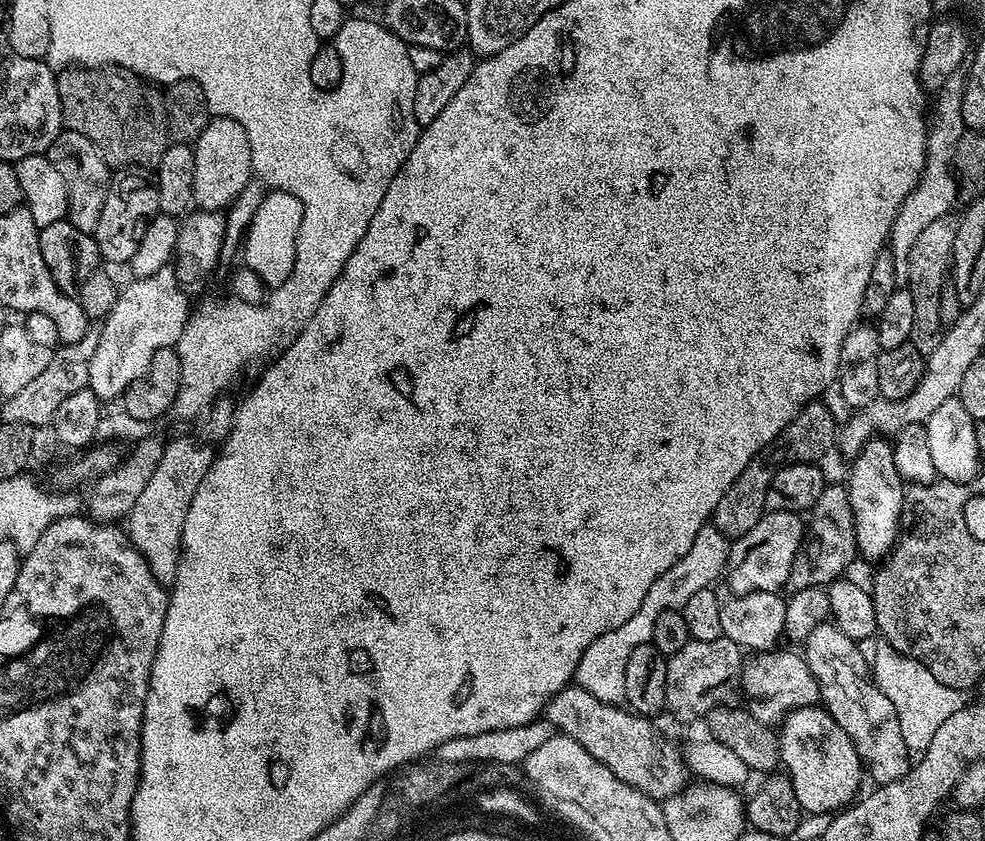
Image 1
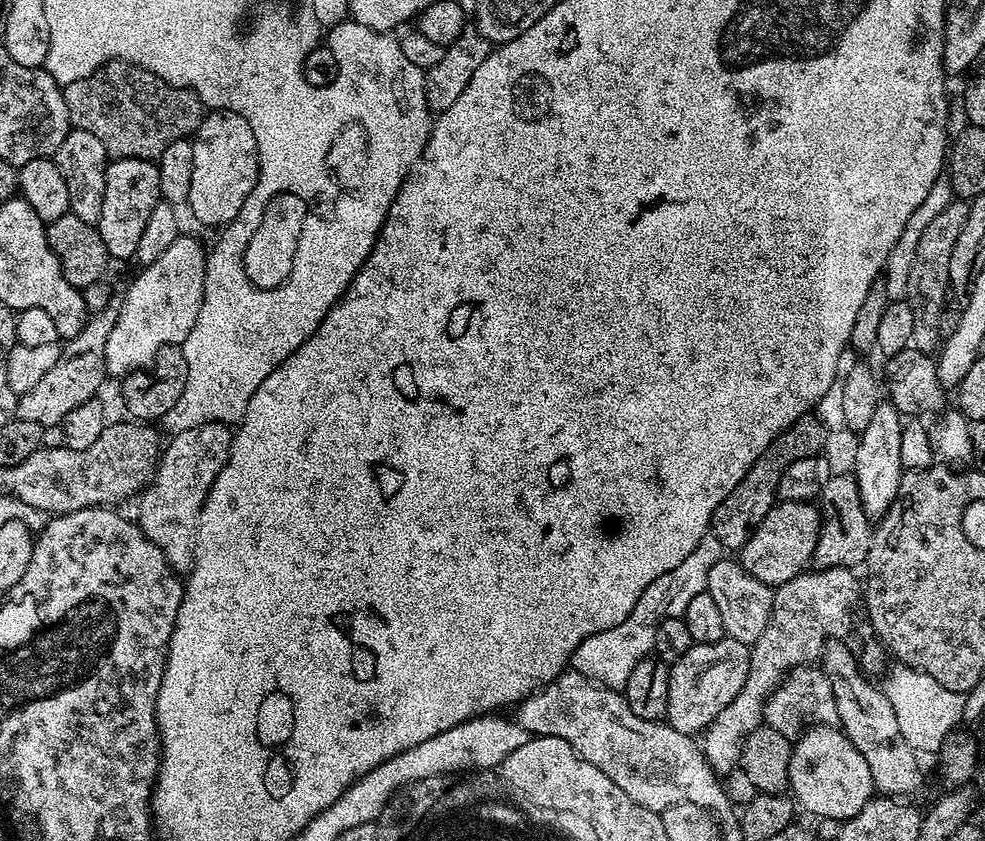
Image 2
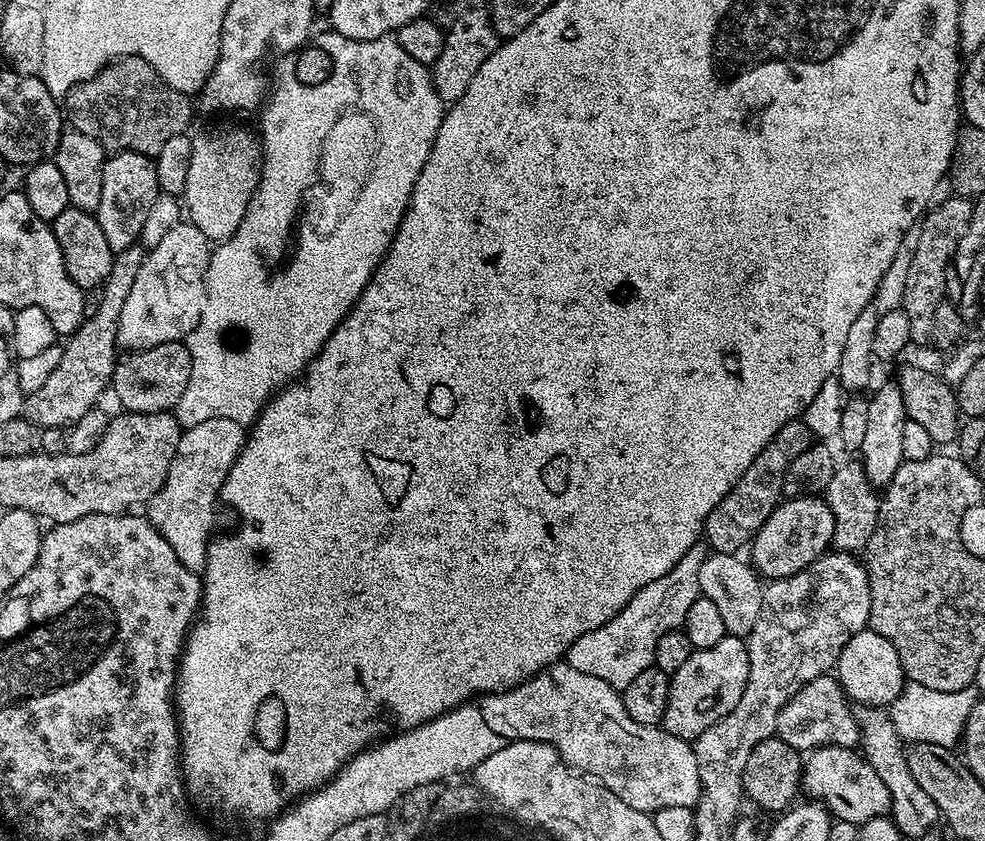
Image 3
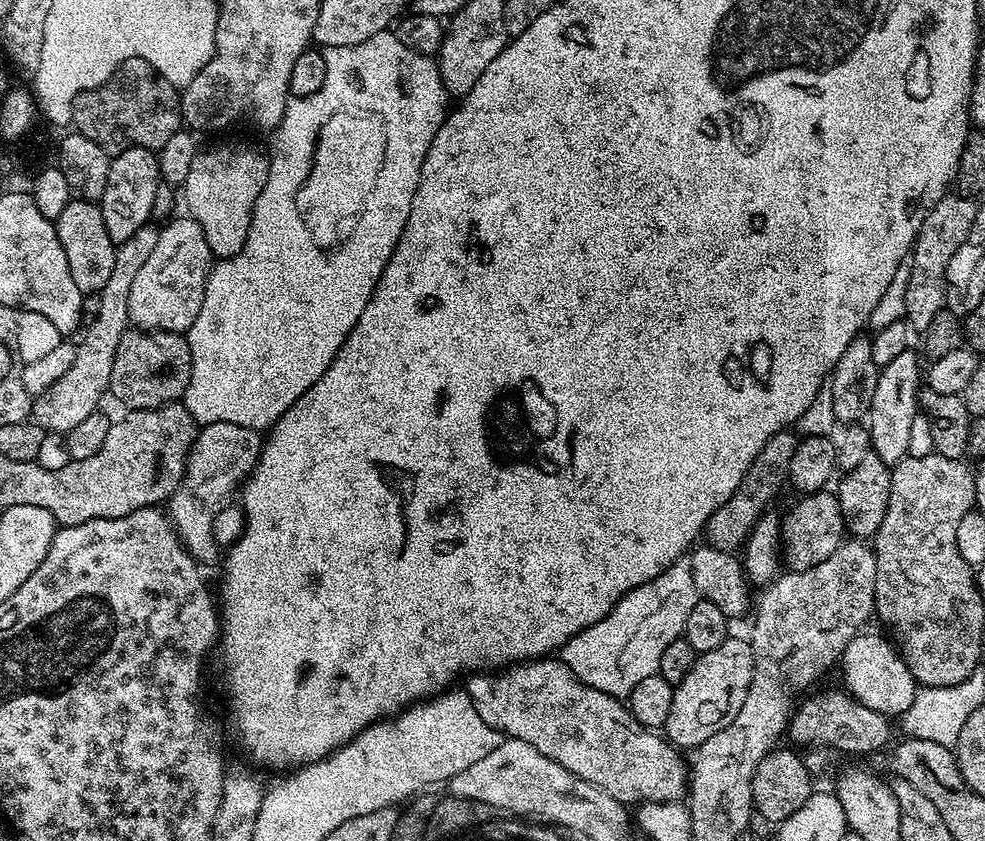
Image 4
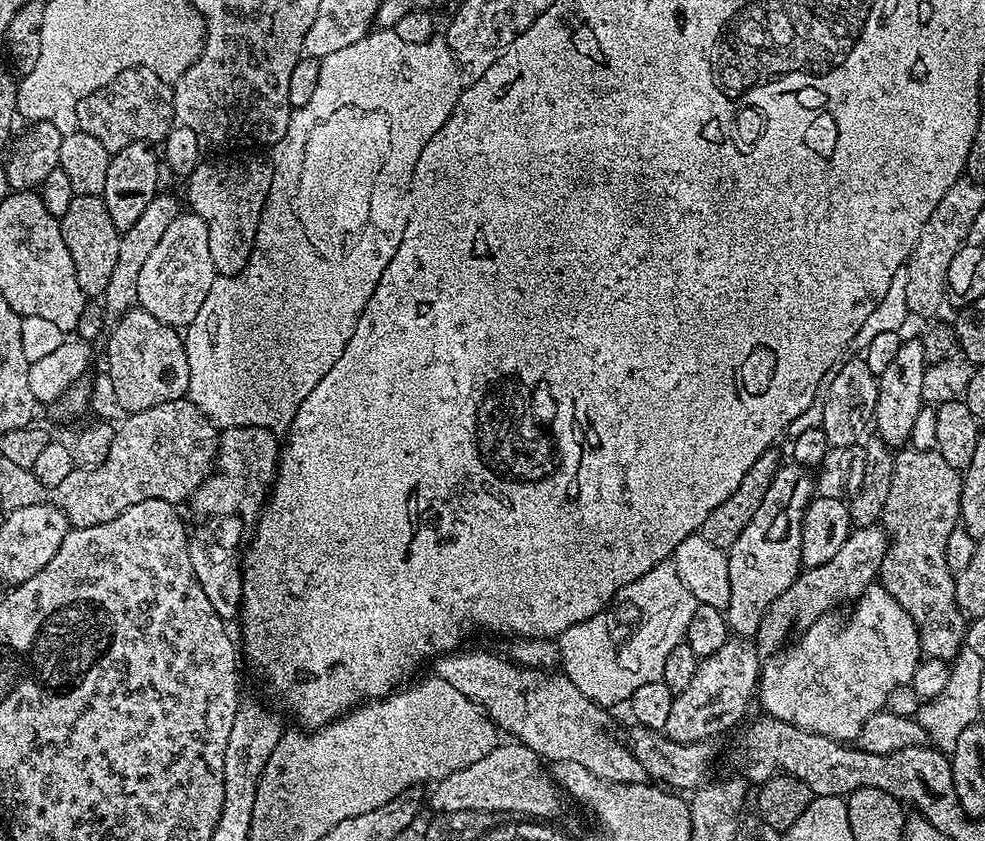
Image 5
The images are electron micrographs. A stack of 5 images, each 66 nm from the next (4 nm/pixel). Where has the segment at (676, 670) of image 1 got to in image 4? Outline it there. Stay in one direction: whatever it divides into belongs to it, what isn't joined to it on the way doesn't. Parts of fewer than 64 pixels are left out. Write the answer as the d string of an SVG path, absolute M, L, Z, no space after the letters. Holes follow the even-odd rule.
M736 634L717 646L715 650L701 652L695 657L689 672L672 690L670 714L662 732L669 743L680 750L691 750L706 742L710 734L718 734L742 710L742 701L754 678L754 654L747 639L739 640Z

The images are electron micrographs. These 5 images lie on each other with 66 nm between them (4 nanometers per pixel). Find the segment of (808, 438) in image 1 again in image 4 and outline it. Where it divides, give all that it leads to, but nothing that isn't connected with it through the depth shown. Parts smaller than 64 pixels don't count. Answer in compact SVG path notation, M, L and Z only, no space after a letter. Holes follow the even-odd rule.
M785 430L774 434L770 442L766 442L762 450L758 450L758 458L750 462L750 470L746 470L742 482L738 482L738 490L734 490L734 494L730 494L726 503L718 506L718 510L714 510L714 514L710 514L710 518L704 523L702 536L703 539L708 539L705 540L707 547L731 553L743 549L756 523L765 512L769 511L771 504L768 503L779 494L780 487L785 487L790 458L794 458L797 443L797 433Z

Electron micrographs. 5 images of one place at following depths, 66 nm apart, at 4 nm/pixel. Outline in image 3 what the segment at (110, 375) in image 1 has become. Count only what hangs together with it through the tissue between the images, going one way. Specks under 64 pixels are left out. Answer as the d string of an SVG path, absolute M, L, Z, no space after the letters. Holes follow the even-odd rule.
M182 222L174 226L174 230L162 237L158 246L147 249L142 270L138 270L138 279L130 286L130 294L126 298L122 318L118 322L117 345L128 352L141 352L143 348L153 348L166 342L183 341L198 326L198 318L202 318L202 306L206 306L206 270L210 255L210 241L206 234L198 230L191 222Z

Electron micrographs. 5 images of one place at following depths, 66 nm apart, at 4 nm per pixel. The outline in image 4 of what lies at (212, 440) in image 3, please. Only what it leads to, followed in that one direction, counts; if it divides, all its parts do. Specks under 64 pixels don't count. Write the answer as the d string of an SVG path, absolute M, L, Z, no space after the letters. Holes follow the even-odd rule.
M214 422L205 424L197 431L196 441L188 455L188 465L184 471L184 481L176 487L174 494L166 501L166 515L172 521L173 528L180 535L184 549L188 551L197 564L207 566L216 560L216 536L212 531L216 528L216 519L220 511L228 504L232 491L239 489L247 480L248 475L260 463L260 449L262 447L261 433L246 426L234 426L234 422Z

